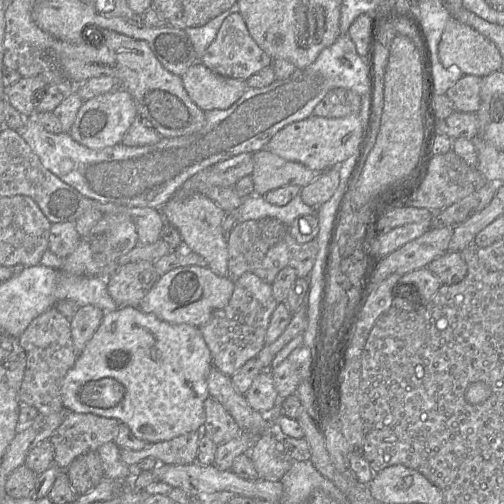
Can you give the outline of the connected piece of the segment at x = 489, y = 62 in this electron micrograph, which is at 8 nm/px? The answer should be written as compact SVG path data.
M453 17L442 33L438 56L444 68L456 67L464 75L485 77L502 67L502 56L497 46Z

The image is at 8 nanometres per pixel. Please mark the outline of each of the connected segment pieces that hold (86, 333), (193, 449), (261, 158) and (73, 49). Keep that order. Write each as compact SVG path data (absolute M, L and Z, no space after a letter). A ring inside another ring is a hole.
M92 305L77 308L70 320L73 349L76 356L83 352L87 342L98 329L103 315L103 311Z
M202 431L183 434L168 441L155 442L146 447L146 453L168 465L187 465L197 462Z
M266 149L253 154L251 177L254 193L265 196L268 192L284 187L304 187L323 172L311 170L301 163L285 160Z
M96 26L83 28L82 35L90 38L90 33L96 36L96 42L57 43L59 65L69 81L77 85L103 75L118 79L121 87L131 95L137 114L145 118L161 138L191 135L202 129L205 112L186 93L182 77L167 71L145 41Z

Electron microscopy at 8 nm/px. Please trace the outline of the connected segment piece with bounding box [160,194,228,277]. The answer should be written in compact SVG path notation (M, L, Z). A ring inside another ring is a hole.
M193 194L186 198L171 198L160 211L167 224L176 228L182 238L183 247L202 256L208 268L220 277L227 277L228 271L228 246L226 234L222 229L222 220L226 212L203 194Z

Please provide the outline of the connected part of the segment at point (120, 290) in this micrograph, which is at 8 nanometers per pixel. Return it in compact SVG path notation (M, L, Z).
M130 262L107 279L107 291L118 307L138 308L158 278L152 262Z

